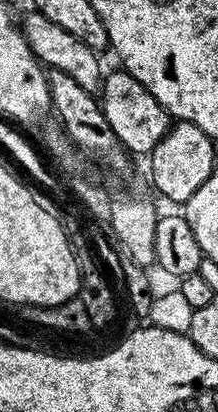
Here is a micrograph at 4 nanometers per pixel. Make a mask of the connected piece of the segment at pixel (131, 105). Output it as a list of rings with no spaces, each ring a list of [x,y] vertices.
[[[121,67],[115,69],[115,73],[105,74],[100,90],[104,119],[108,119],[108,127],[112,127],[116,139],[127,154],[149,155],[156,143],[160,143],[160,139],[164,139],[164,135],[170,130],[172,118],[166,108],[131,73]]]

